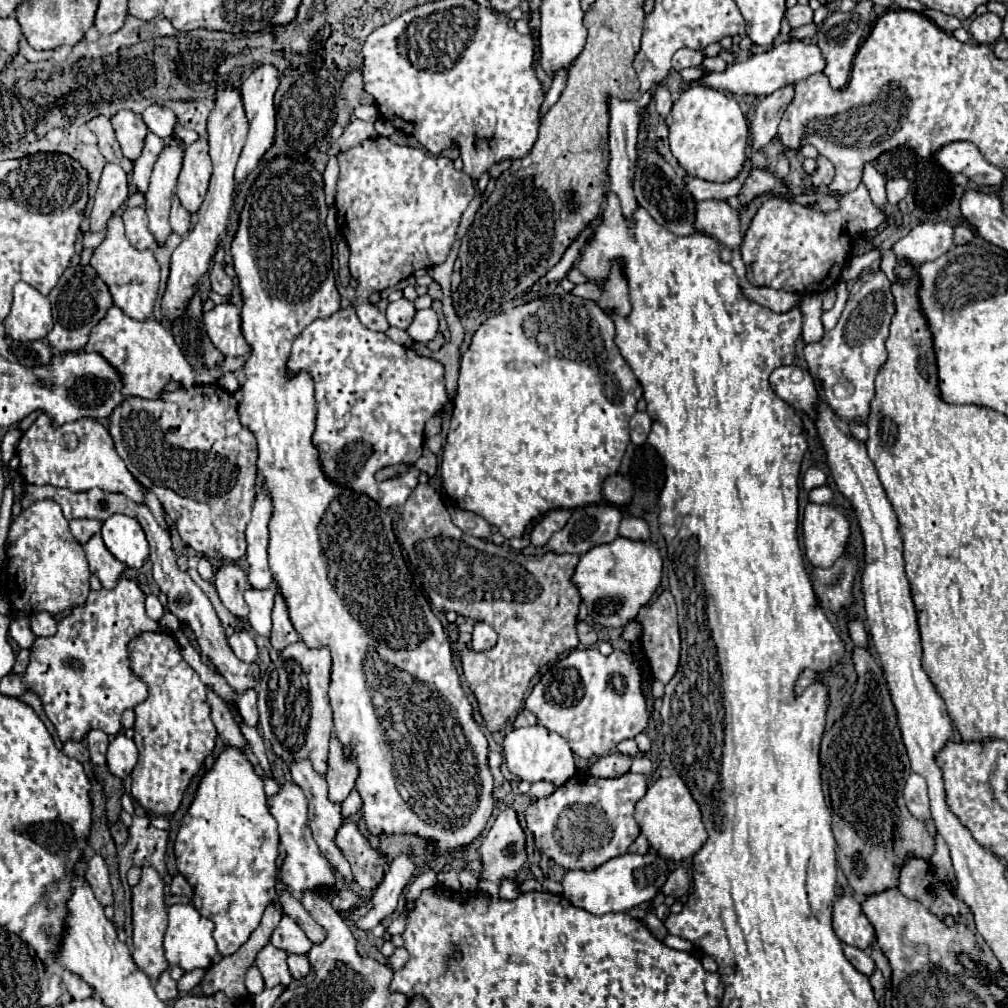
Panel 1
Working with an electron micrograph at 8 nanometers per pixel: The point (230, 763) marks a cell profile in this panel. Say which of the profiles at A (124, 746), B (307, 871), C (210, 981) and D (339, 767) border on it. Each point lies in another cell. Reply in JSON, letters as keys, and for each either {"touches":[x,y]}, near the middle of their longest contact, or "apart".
{"A":"apart","B":{"touches":[275,820]},"C":{"touches":[251,933]},"D":"apart"}

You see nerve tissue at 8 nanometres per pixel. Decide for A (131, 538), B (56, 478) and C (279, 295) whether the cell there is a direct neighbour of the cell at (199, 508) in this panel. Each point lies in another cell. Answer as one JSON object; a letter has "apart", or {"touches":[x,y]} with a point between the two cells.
{"A":"apart","B":{"touches":[122,458]},"C":{"touches":[252,433]}}

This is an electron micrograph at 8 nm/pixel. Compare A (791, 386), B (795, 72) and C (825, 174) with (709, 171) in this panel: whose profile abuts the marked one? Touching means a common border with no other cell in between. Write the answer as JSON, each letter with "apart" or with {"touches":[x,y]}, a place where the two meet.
{"A":"apart","B":{"touches":[715,88]},"C":"apart"}

